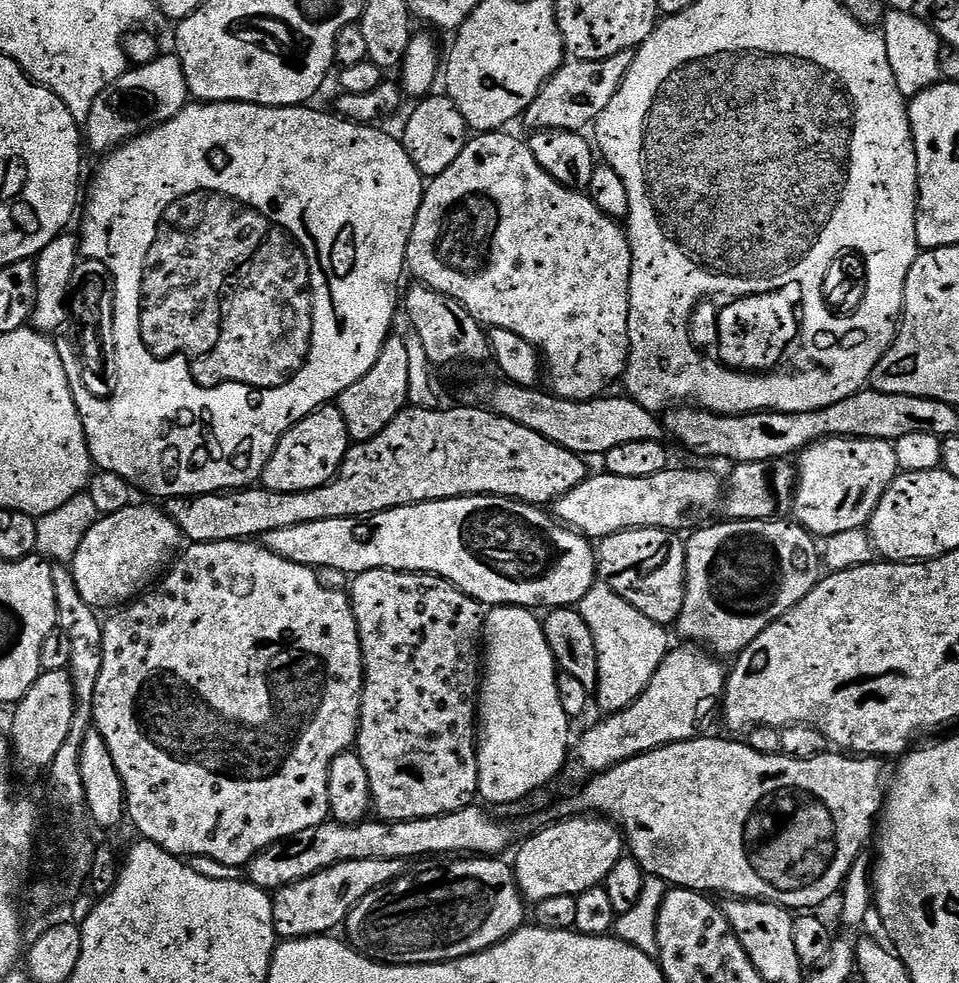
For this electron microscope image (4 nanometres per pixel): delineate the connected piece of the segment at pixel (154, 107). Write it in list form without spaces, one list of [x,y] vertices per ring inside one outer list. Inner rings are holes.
[[[160,54],[149,64],[133,67],[124,73],[111,88],[102,90],[98,98],[94,98],[94,106],[90,106],[90,114],[86,121],[86,144],[99,154],[149,132],[160,124],[174,118],[189,103],[190,93],[186,74],[179,56]]]

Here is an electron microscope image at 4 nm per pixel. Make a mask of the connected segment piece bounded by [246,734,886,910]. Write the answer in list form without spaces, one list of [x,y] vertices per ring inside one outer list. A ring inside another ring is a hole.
[[[697,735],[695,740],[664,744],[607,768],[605,772],[595,773],[585,782],[581,792],[538,813],[532,820],[533,825],[528,820],[499,820],[477,806],[417,820],[368,818],[362,824],[325,822],[287,836],[256,853],[246,865],[246,876],[260,888],[275,890],[318,874],[338,862],[362,858],[405,862],[419,856],[446,858],[451,854],[496,858],[504,854],[500,852],[531,836],[534,829],[574,816],[599,814],[619,825],[627,851],[644,867],[645,873],[657,876],[668,886],[705,894],[725,892],[723,895],[728,898],[769,900],[789,910],[816,910],[835,892],[837,895],[843,889],[848,872],[861,859],[864,843],[871,836],[873,839],[874,829],[884,811],[886,780],[884,784],[884,768],[880,765],[883,763],[876,758],[857,758],[852,754],[825,754],[799,760],[783,754],[759,753],[748,742],[739,744],[736,738],[715,740],[704,735]]]

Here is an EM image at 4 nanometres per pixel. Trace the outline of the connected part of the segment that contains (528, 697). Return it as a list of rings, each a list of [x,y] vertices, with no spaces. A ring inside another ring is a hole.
[[[500,606],[489,611],[486,616],[486,682],[481,683],[478,696],[478,755],[480,757],[480,786],[481,797],[488,796],[492,804],[516,804],[520,796],[528,796],[535,788],[544,788],[564,768],[568,760],[568,725],[570,719],[566,710],[560,708],[560,681],[553,674],[554,661],[550,646],[544,642],[544,626],[532,610],[521,610],[515,606]]]

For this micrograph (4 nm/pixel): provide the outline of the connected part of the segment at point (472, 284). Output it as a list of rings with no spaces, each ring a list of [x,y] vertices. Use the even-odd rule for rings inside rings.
[[[504,130],[481,132],[473,135],[465,144],[462,154],[454,158],[450,170],[431,177],[424,189],[418,214],[414,218],[412,233],[408,239],[406,268],[417,276],[425,288],[446,294],[459,302],[479,324],[489,329],[514,330],[518,338],[526,338],[535,348],[539,348],[546,372],[552,375],[550,391],[553,396],[564,400],[594,400],[603,397],[612,383],[619,381],[628,367],[630,349],[628,346],[628,315],[630,314],[630,274],[632,273],[632,247],[627,231],[617,221],[602,210],[598,210],[595,199],[584,192],[575,192],[562,186],[534,158],[527,143],[516,136],[507,136]]]

